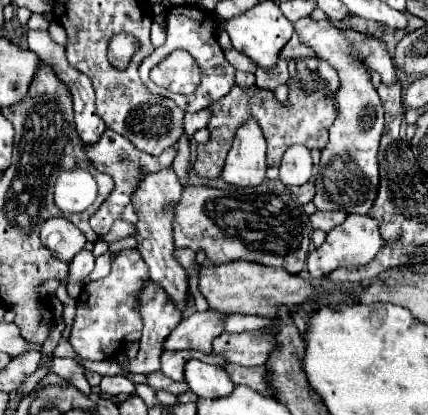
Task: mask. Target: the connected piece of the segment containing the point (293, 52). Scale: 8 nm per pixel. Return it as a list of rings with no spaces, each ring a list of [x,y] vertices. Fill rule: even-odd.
[[[293,34],[293,38],[289,40],[289,44],[281,50],[281,58],[285,60],[295,60],[295,58],[313,58],[313,50],[305,48],[305,44],[301,44],[297,40],[297,34]]]

